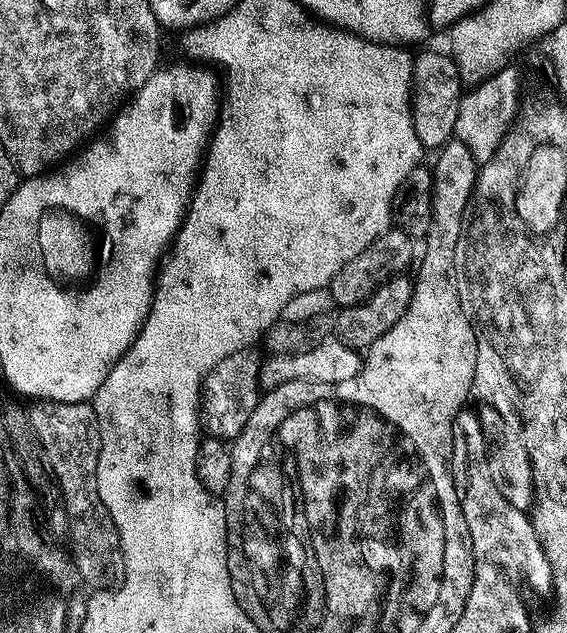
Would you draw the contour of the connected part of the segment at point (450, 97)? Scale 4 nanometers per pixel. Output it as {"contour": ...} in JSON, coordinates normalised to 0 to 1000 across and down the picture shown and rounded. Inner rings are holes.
{"contour":[[[748,81],[727,96],[727,190],[743,234],[774,235],[799,218],[815,133],[795,85]]]}

